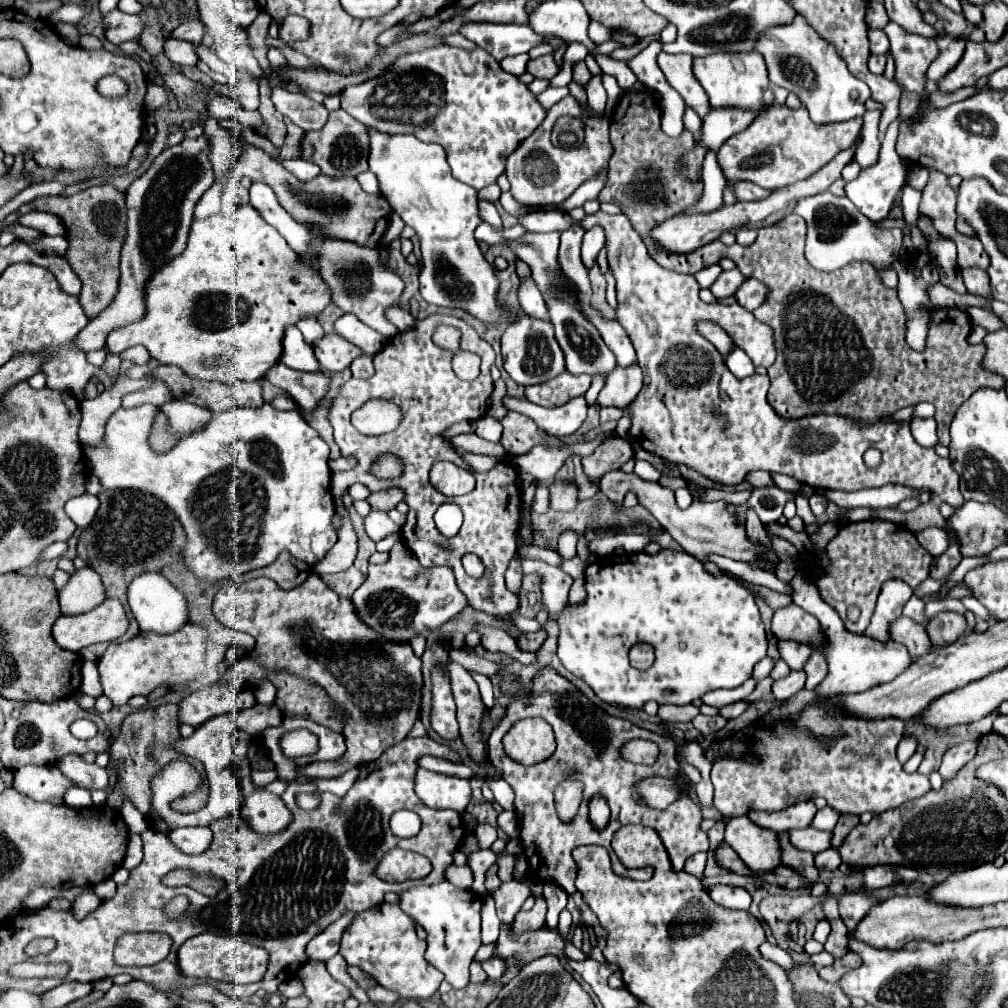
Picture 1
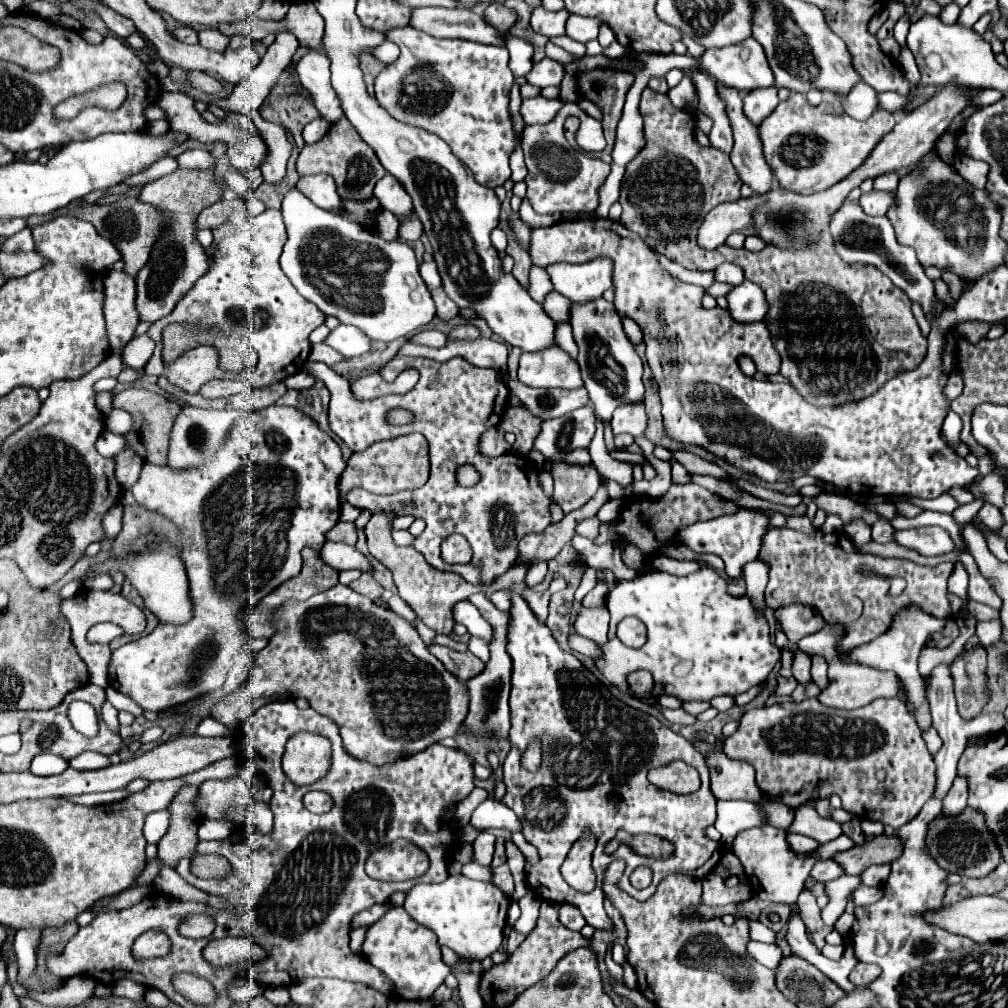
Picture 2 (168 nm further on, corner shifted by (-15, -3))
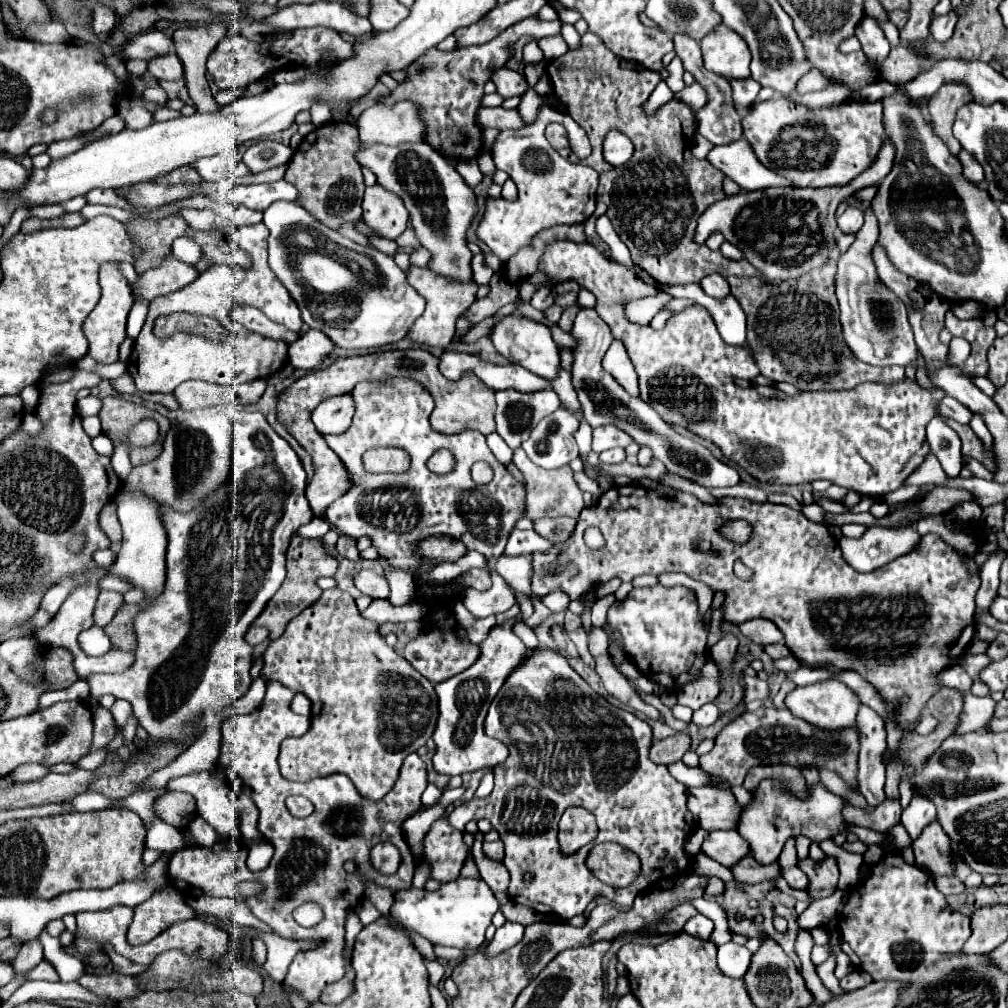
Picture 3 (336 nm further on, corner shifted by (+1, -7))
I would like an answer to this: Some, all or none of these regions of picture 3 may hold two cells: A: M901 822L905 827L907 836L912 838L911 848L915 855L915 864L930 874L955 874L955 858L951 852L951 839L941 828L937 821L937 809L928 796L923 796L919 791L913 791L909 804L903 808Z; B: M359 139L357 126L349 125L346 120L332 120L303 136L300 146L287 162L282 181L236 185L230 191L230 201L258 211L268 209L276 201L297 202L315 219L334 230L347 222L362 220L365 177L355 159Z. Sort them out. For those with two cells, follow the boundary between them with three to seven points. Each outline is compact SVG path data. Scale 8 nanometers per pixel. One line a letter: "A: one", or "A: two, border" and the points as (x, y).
A: two, border (936, 820), (933, 819), (913, 840)
B: two, border (284, 179), (296, 188), (296, 201)

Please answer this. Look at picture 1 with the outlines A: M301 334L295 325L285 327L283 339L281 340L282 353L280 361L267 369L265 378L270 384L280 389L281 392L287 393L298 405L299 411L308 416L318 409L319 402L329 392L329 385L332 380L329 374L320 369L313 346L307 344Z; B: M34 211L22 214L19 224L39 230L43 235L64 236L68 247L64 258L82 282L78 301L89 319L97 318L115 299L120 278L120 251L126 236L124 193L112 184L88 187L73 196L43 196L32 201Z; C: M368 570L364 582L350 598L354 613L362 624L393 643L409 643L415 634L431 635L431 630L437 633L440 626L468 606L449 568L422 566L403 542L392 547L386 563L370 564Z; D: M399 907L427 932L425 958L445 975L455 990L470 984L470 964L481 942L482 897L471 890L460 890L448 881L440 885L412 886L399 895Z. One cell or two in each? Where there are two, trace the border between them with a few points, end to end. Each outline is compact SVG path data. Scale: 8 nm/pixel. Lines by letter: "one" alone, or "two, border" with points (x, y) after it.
A: two, border (279, 361), (295, 369), (305, 371), (319, 369)
B: two, border (34, 210), (54, 213), (62, 221), (66, 234)
C: one
D: one

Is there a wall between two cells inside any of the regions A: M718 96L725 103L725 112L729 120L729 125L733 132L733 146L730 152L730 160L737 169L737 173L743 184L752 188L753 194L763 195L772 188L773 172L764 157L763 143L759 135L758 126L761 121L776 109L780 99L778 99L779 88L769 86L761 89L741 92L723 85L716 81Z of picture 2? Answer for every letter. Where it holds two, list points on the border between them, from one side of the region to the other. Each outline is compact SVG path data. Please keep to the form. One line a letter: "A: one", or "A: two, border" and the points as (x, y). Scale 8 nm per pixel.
A: two, border (742, 93), (743, 113), (757, 126)

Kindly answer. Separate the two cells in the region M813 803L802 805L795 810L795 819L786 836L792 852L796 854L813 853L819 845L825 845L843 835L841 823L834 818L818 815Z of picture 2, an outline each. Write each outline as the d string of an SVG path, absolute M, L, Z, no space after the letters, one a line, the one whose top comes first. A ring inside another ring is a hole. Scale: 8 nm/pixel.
M813 803L802 805L795 810L795 819L790 828L791 834L801 834L815 839L819 845L825 845L843 835L841 823L834 818L818 815Z
M789 833L786 836L786 841L792 852L796 854L808 855L808 853L813 853L819 848L819 844L815 839L801 834Z

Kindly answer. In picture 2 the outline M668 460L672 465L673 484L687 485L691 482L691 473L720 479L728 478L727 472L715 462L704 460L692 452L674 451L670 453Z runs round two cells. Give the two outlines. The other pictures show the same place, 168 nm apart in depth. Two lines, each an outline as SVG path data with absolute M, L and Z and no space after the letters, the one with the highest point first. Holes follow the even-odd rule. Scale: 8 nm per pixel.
M678 450L671 452L669 457L684 465L689 474L708 475L720 479L728 478L727 472L715 462L704 460L692 452Z
M668 457L668 460L670 461L671 467L671 473L673 477L673 484L680 484L680 485L687 485L691 482L691 475L688 473L686 468L684 468L684 465L681 465L676 459L673 459L671 457Z

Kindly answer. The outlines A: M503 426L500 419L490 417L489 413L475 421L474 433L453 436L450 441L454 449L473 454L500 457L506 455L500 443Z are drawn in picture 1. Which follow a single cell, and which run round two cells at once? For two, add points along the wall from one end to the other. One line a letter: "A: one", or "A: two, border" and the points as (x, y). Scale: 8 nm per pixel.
A: two, border (474, 433), (484, 439), (499, 443)

